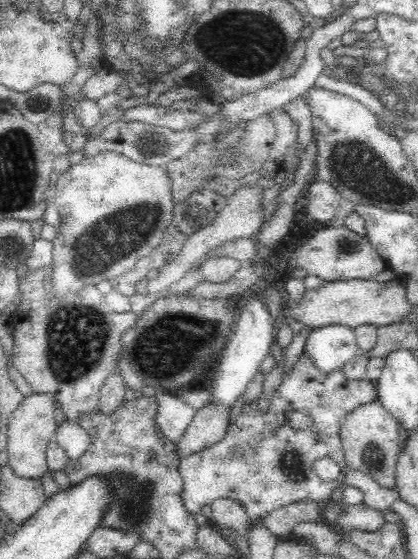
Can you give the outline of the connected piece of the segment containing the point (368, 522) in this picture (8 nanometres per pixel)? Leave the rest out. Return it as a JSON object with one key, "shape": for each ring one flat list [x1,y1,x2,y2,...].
{"shape":[[334,501,328,502,330,504,325,510,326,521,329,521,330,526,334,526,336,531,344,535,347,535,352,529,374,531,386,523,384,510,372,509,363,501,350,507,347,512,339,511]]}

